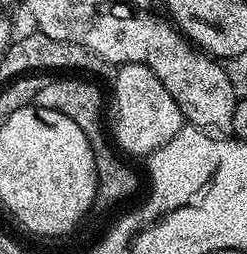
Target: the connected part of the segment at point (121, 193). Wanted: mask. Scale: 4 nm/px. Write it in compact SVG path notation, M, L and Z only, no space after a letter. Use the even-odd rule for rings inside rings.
M52 77L49 85L39 90L35 106L42 109L54 109L58 113L66 113L82 133L86 133L86 141L90 141L90 149L94 149L96 162L96 202L95 206L112 207L123 199L128 199L136 191L136 175L123 163L123 158L116 159L117 152L113 144L104 136L104 127L100 124L100 110L104 107L104 99L100 91L92 83L87 83L84 77Z

